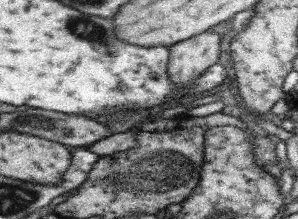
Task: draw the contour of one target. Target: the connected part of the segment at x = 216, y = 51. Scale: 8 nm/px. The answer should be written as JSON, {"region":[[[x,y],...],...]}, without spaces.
{"region":[[[212,29],[169,47],[169,78],[174,85],[190,85],[210,66],[221,62],[226,51],[221,49],[221,36]]]}

